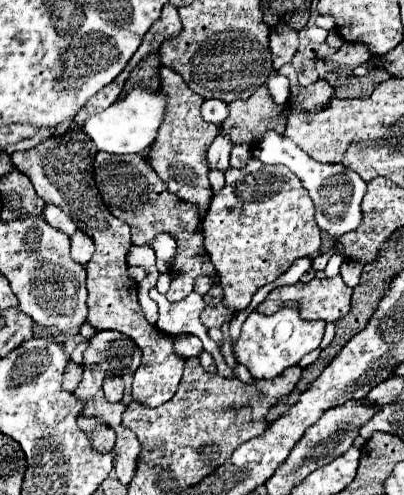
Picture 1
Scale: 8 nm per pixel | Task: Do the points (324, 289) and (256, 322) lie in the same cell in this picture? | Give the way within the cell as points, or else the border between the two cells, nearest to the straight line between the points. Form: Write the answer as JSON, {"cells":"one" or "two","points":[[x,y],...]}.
{"cells":"two","points":[[257,310],[266,315],[273,315],[276,314],[280,309],[285,308]]}

